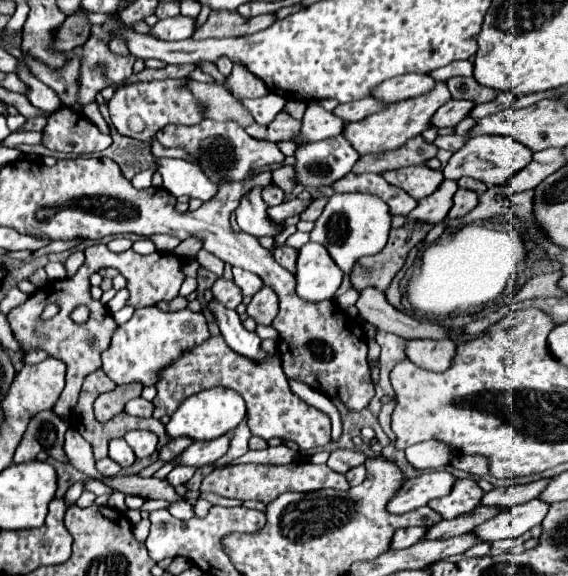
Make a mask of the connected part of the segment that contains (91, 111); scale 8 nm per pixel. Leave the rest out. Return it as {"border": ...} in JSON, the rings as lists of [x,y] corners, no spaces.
{"border":[[[92,102],[92,104],[88,104],[88,106],[84,106],[84,116],[88,116],[88,120],[90,122],[94,122],[98,128],[100,128],[100,132],[104,132],[104,134],[110,134],[110,126],[106,124],[106,120],[102,118],[102,114],[100,114],[100,110],[98,110],[98,104],[96,102]]]}

